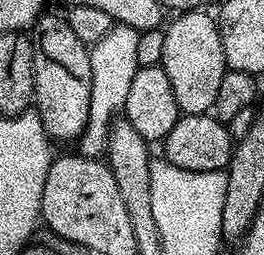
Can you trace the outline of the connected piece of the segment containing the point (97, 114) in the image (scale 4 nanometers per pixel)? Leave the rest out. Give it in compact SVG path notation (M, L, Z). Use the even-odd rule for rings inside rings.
M115 23L100 40L90 48L91 52L91 104L87 129L81 136L82 154L88 157L99 157L107 150L107 134L117 112L125 105L125 97L129 97L129 85L133 85L133 77L140 69L138 61L138 41L140 32L134 31L129 25Z

